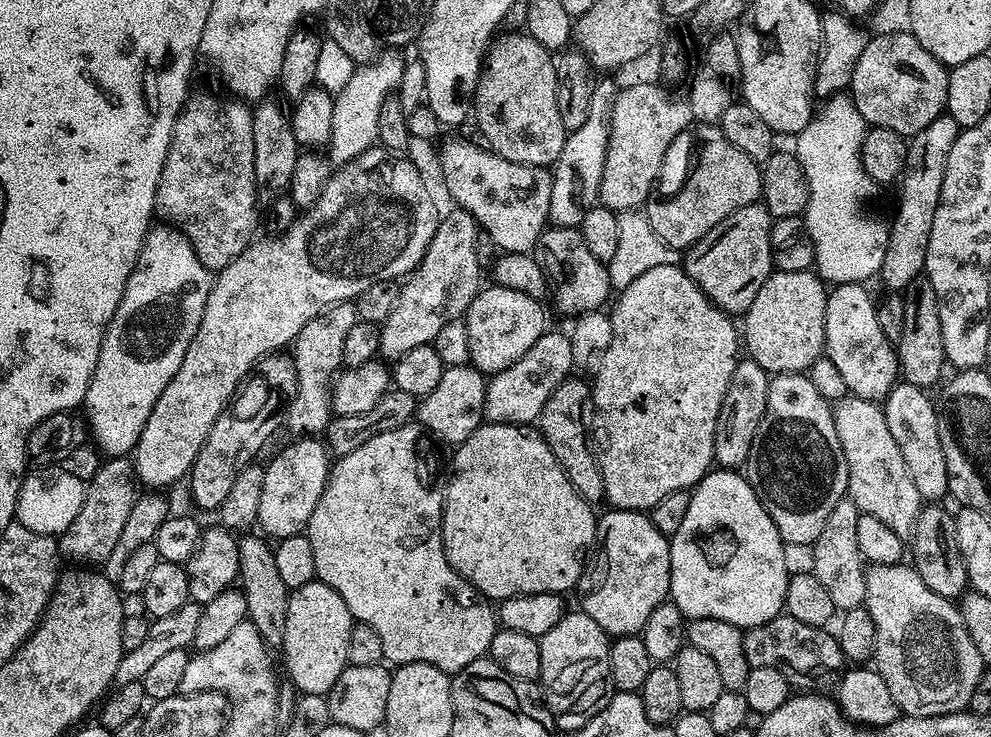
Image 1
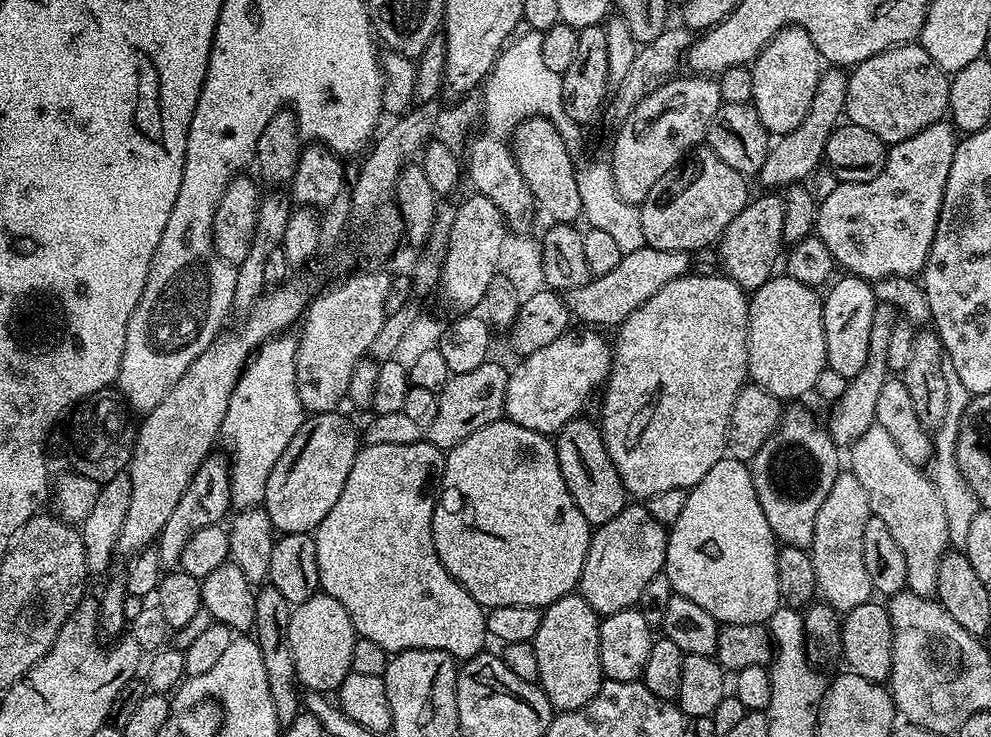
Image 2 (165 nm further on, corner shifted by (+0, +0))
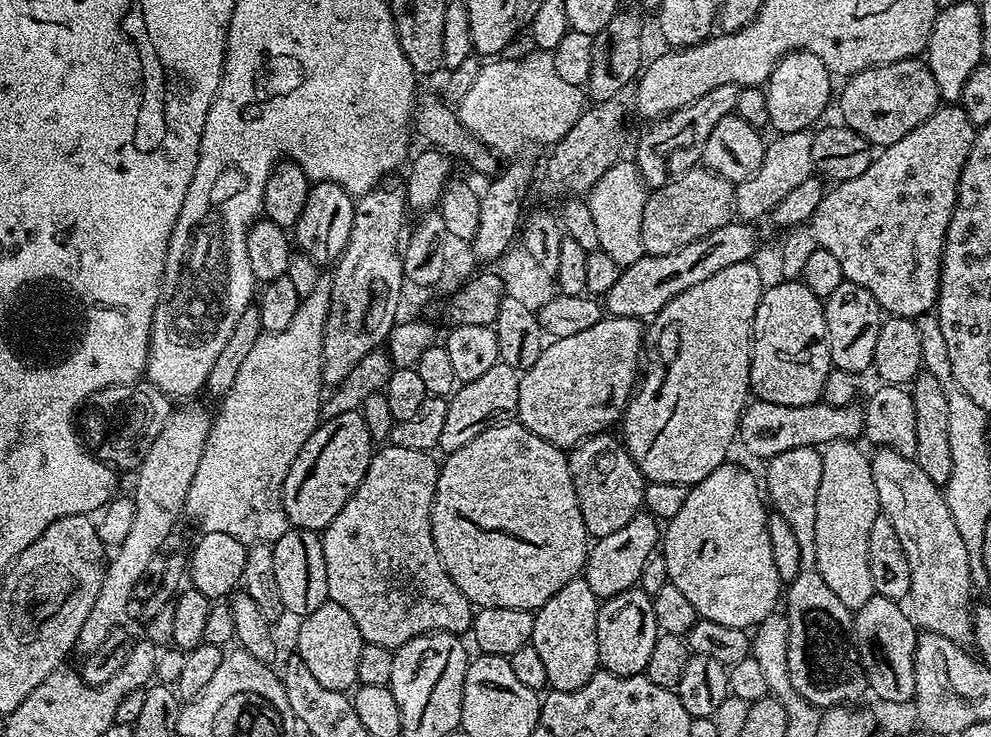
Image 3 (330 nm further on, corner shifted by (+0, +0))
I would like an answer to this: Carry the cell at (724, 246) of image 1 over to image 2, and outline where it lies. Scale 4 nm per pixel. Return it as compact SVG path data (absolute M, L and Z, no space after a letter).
M776 194L764 195L768 196L760 196L757 200L756 197L749 199L748 204L738 214L738 218L734 218L730 226L726 226L718 241L720 264L724 267L721 268L723 275L745 290L758 289L772 279L774 275L772 267L775 264L777 267L782 256L780 244L785 243L783 199Z

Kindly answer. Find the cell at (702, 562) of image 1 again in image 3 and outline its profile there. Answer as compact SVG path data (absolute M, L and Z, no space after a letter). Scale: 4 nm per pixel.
M725 466L714 470L714 474L702 478L700 484L691 485L682 510L667 521L662 532L662 551L669 581L686 594L697 617L745 630L761 624L768 615L777 611L776 599L782 588L778 566L774 566L774 554L770 554L769 509L763 499L756 500L756 484L758 488L757 477L755 480L748 476L744 468Z

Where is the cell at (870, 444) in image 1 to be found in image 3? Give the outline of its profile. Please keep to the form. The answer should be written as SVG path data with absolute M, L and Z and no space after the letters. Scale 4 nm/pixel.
M876 448L871 453L874 486L878 486L878 502L882 515L890 518L890 523L902 541L902 550L906 550L906 562L910 562L910 594L908 600L910 615L917 629L934 634L942 634L942 638L950 638L950 642L964 646L972 638L972 576L974 570L968 561L966 546L962 542L962 534L958 534L958 526L954 526L954 518L944 501L941 485L930 482L926 478L926 470L916 465L911 456L902 456L889 448Z

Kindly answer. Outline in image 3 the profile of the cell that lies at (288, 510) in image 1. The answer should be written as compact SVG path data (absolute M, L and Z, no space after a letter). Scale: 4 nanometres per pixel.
M359 411L338 414L317 424L302 450L298 450L280 491L289 525L311 532L327 528L358 490L373 455L374 441Z

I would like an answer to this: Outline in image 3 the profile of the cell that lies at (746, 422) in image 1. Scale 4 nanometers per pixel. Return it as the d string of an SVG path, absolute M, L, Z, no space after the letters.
M753 399L740 416L739 443L752 456L767 462L773 456L795 448L816 448L838 440L855 441L864 430L864 409L859 403L835 408L823 402L806 406L778 406L774 402Z

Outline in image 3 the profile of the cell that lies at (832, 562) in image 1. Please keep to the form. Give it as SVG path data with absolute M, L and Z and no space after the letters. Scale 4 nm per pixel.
M838 440L823 449L822 486L818 486L818 518L814 522L816 572L824 579L823 587L830 596L832 591L832 596L836 599L833 601L853 614L876 595L874 582L870 582L870 530L874 526L874 518L882 515L878 502L878 486L874 486L871 459L867 455L863 456L856 446L855 443Z

